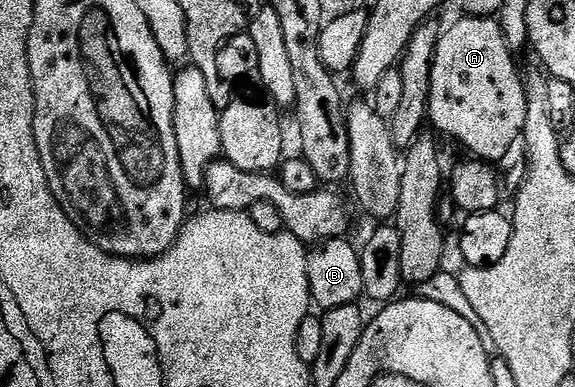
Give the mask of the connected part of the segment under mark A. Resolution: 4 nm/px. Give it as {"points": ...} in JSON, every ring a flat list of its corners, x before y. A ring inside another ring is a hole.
{"points":[[464,16,457,24,445,27,434,54,430,74,428,120,440,132,469,148,473,157,485,162,497,162,521,139,526,122,526,94,522,72,516,69,517,57,506,46,499,23,482,16]]}

